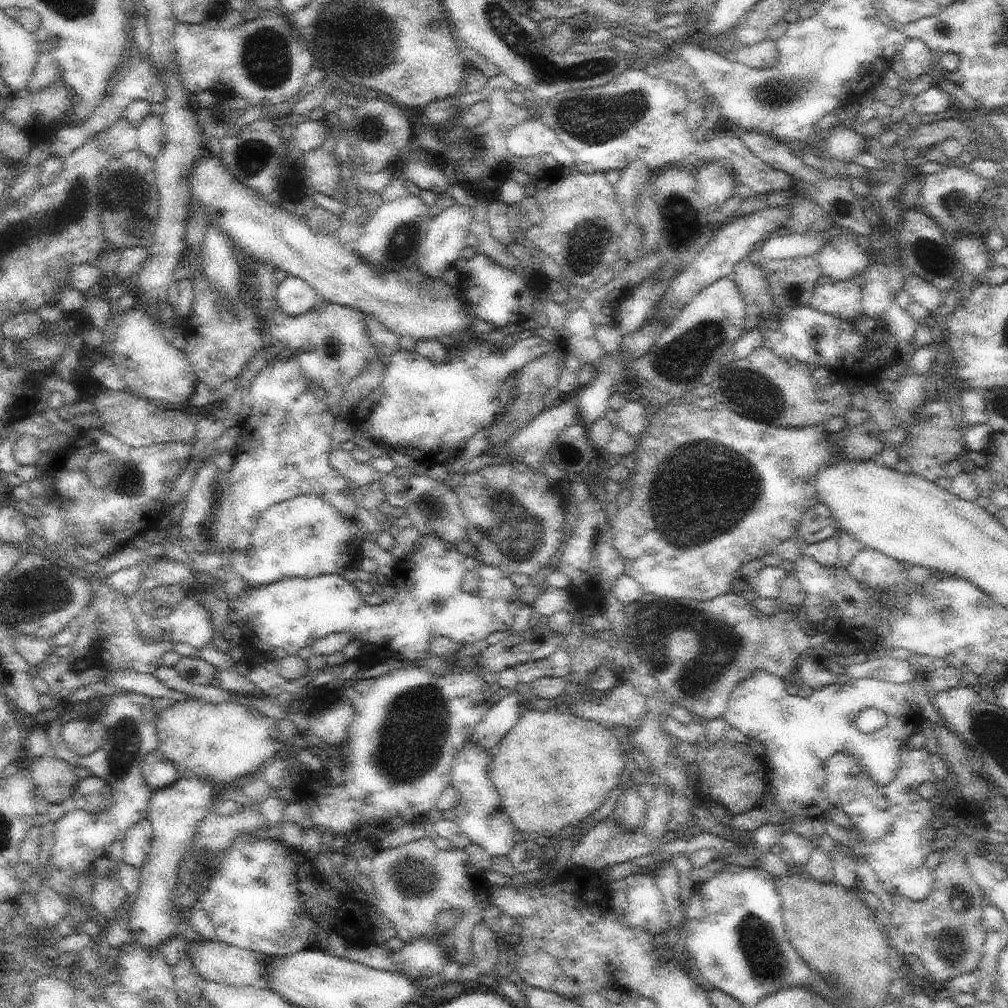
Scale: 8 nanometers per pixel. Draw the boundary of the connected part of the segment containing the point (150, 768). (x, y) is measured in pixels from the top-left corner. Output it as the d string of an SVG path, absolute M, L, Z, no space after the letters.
M159 748L146 755L141 771L152 792L169 787L182 777L174 763Z

